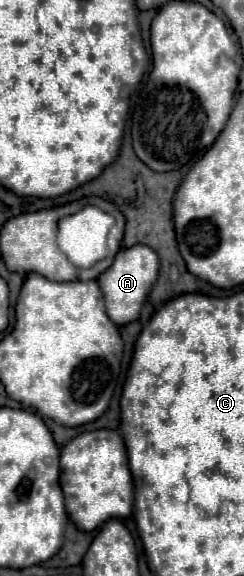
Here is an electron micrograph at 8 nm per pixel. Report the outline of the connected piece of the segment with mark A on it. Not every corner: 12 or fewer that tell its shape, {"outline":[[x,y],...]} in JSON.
{"outline":[[150,246],[122,248],[98,276],[108,318],[138,318],[158,278]]}

